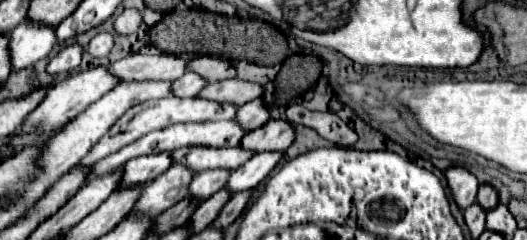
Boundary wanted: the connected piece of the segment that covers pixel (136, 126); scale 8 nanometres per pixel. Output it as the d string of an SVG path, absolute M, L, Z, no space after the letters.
M166 96L166 98L160 98L160 100L148 100L148 102L142 102L140 106L134 106L130 108L98 142L96 146L80 160L78 166L92 166L96 164L98 160L118 152L120 148L136 142L138 138L154 132L154 130L162 130L162 128L168 128L172 124L180 124L180 122L210 122L210 120L232 120L234 114L236 114L238 106L224 106L224 104L216 104L216 102L204 102L200 98L172 98L172 96Z

